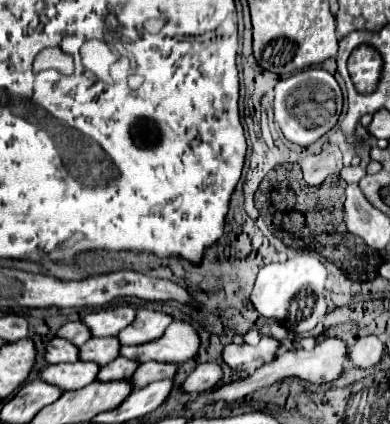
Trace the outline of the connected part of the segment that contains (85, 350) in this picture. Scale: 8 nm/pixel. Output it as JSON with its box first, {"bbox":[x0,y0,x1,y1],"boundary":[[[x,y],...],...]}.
{"bbox":[78,337,120,367],"boundary":[[[92,337],[80,347],[78,355],[80,355],[80,361],[94,361],[102,367],[118,357],[118,349],[120,349],[120,343],[116,337],[102,337],[102,339]]]}

